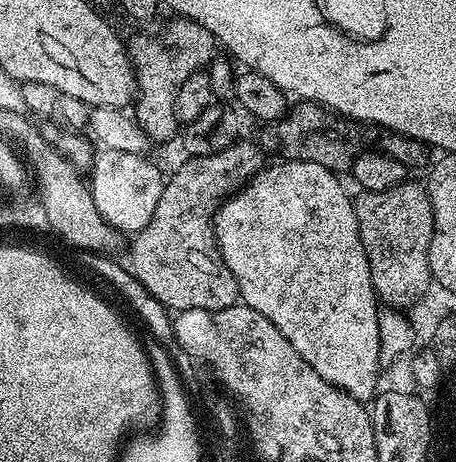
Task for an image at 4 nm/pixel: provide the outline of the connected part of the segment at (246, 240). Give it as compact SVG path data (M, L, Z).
M282 160L277 163L271 168L270 165L263 167L262 171L257 172L244 188L238 189L233 196L219 203L218 210L214 214L213 226L214 237L218 243L222 260L228 266L228 270L232 270L232 278L236 278L241 303L256 310L256 314L264 314L264 318L268 318L268 322L272 322L272 326L276 326L276 330L280 330L280 334L284 334L284 338L288 338L288 342L292 342L292 350L296 350L296 354L300 354L300 358L304 358L304 362L308 362L308 366L312 366L312 370L316 370L316 374L320 374L320 378L324 378L324 382L344 390L352 398L363 402L369 401L380 388L378 387L380 301L374 294L374 283L368 266L368 258L364 254L364 246L360 242L360 230L356 222L351 193L346 193L342 189L341 182L338 181L341 179L324 166L320 166L320 162Z

